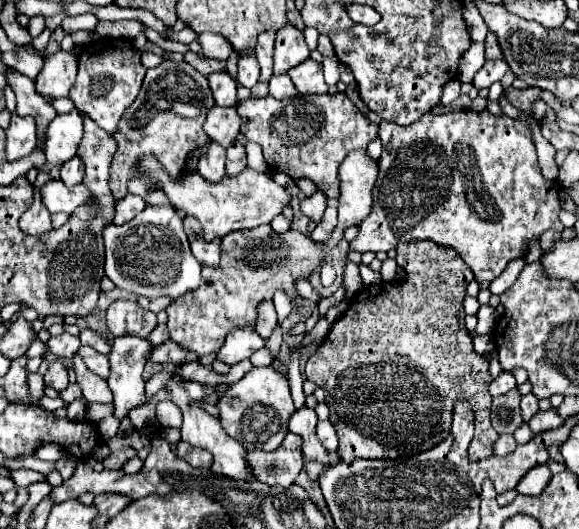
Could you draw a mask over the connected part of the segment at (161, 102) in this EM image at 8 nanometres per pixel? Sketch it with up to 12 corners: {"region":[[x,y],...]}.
{"region":[[185,61],[149,69],[113,135],[113,199],[153,153],[169,175],[207,145],[215,101]]}

